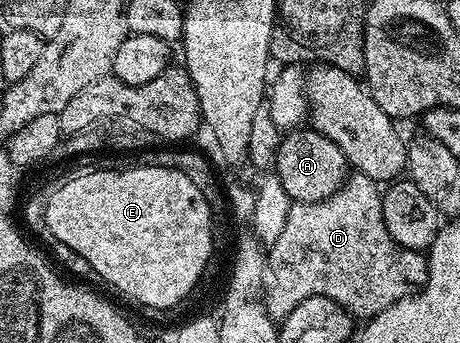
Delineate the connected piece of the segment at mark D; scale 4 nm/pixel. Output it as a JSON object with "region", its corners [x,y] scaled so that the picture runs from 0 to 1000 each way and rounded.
{"region":[[[770,499],[713,580],[687,592],[633,595],[609,697],[585,717],[570,816],[570,872],[578,880],[587,924],[624,924],[643,907],[643,895],[652,895],[652,883],[661,883],[661,872],[711,866],[752,901],[763,924],[802,930],[852,895],[852,883],[870,883],[870,872],[896,866],[915,845],[930,813],[928,741],[870,720],[870,708],[843,685],[843,662],[835,662],[830,569],[824,531]]]}

